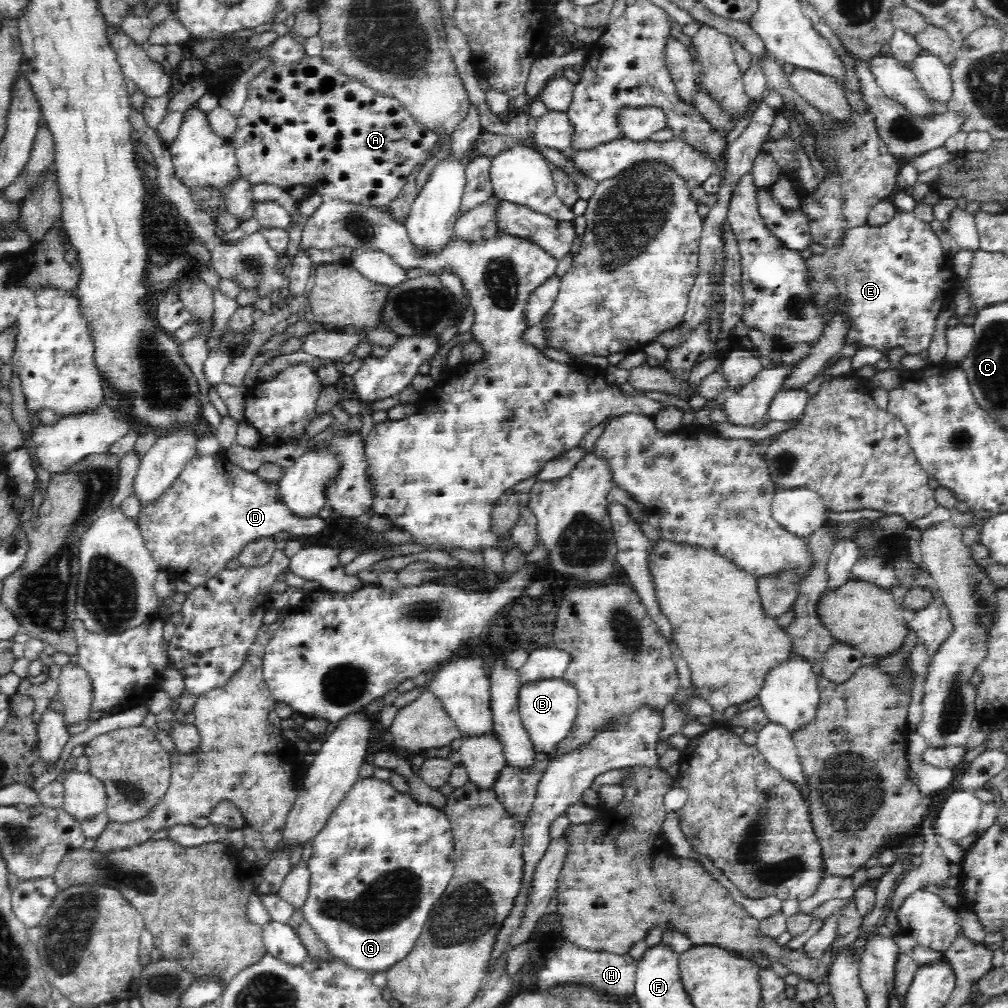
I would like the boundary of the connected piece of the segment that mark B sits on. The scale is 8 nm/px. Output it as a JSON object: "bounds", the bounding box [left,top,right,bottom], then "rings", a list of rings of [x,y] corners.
{"bounds":[519,679,579,756],"rings":[[[564,679],[540,680],[519,688],[519,713],[522,724],[532,741],[534,751],[540,755],[552,756],[570,732],[579,705],[578,691]]]}

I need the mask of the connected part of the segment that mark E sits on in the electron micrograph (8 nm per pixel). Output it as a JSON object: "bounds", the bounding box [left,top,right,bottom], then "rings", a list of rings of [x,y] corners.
{"bounds":[804,212,960,356],"rings":[[[898,212],[892,219],[883,225],[868,225],[868,222],[862,223],[861,225],[856,225],[855,227],[850,227],[844,231],[844,234],[841,234],[841,237],[829,247],[826,247],[824,254],[815,254],[813,253],[810,258],[805,258],[804,260],[804,269],[808,272],[808,278],[806,278],[806,285],[808,285],[808,293],[810,293],[810,304],[816,307],[818,315],[821,315],[823,322],[825,322],[825,330],[828,328],[828,324],[832,322],[834,316],[841,316],[845,318],[847,322],[848,332],[842,340],[842,345],[845,346],[854,346],[858,350],[864,350],[864,348],[876,348],[880,350],[883,354],[887,354],[890,350],[902,348],[908,356],[918,356],[922,352],[928,350],[930,342],[934,340],[934,334],[936,334],[936,324],[938,324],[938,314],[942,312],[952,301],[953,297],[956,296],[957,291],[959,290],[960,285],[958,284],[958,277],[953,272],[953,266],[951,259],[948,255],[944,253],[944,250],[941,246],[940,238],[930,227],[930,223],[918,219],[914,212]]]}

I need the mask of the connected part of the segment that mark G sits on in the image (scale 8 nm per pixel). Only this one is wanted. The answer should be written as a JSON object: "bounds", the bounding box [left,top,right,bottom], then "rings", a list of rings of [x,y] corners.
{"bounds":[301,776,456,977],"rings":[[[372,776],[370,778],[360,778],[352,786],[352,789],[344,796],[344,800],[332,812],[327,826],[314,837],[312,854],[308,861],[309,892],[306,902],[301,908],[305,921],[314,929],[317,937],[324,942],[335,958],[341,960],[349,968],[364,970],[371,977],[376,972],[386,973],[390,966],[394,966],[396,962],[400,962],[410,954],[410,950],[414,948],[420,933],[424,930],[424,924],[432,906],[446,891],[456,868],[455,838],[451,830],[451,823],[444,811],[428,804],[417,803],[409,793],[404,794],[404,792],[398,792],[396,788],[393,788],[389,780],[379,780]]]}

